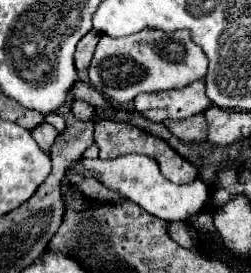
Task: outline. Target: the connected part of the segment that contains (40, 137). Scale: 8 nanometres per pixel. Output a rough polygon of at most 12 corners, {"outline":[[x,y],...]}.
{"outline":[[40,124],[32,130],[34,140],[48,152],[48,146],[58,136],[50,124]]}

